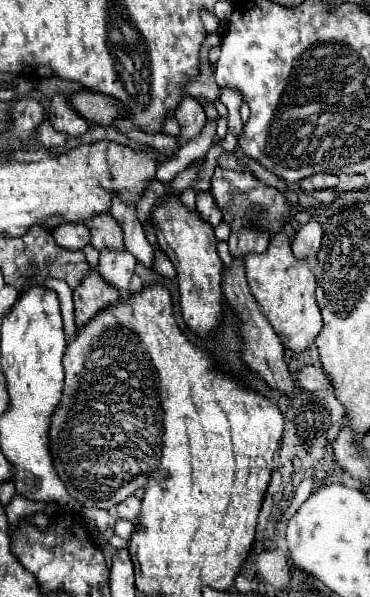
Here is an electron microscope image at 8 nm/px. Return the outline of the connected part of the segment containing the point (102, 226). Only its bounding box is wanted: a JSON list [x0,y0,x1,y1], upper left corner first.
[87,214,123,250]

